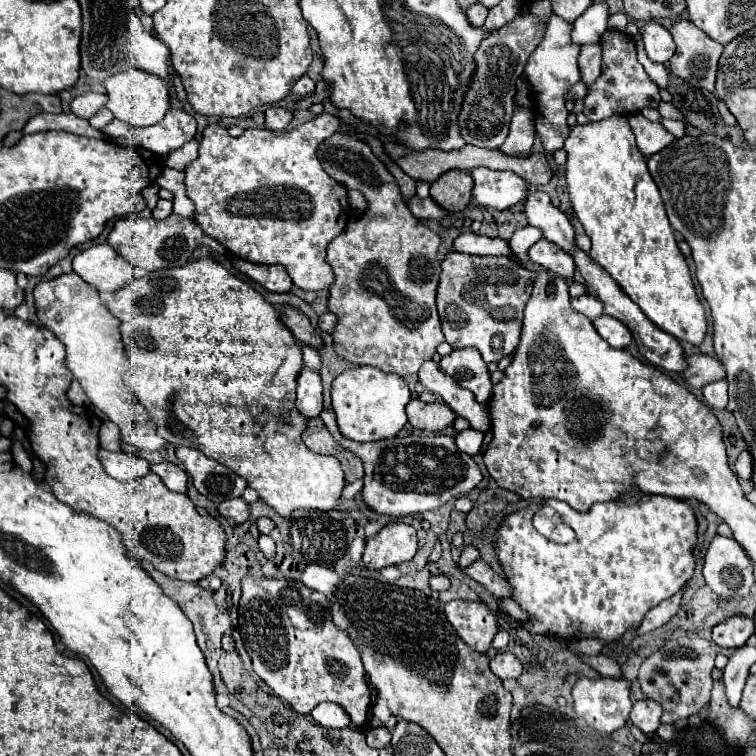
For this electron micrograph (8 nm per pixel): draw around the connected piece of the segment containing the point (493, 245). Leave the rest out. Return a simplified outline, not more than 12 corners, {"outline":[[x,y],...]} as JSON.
{"outline":[[464,232],[454,240],[456,252],[508,256],[502,238]]}

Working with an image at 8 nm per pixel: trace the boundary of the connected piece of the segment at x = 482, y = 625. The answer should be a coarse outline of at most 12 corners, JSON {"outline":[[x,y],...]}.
{"outline":[[452,600],[444,614],[468,646],[490,648],[498,626],[482,602]]}

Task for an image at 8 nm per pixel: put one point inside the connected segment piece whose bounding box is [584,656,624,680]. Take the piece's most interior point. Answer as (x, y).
(606, 666)

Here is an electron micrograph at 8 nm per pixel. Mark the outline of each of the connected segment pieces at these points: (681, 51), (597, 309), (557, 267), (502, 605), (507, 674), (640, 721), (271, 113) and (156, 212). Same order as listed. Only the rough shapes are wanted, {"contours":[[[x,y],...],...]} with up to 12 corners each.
{"contours":[[[678,18],[674,76],[715,92],[724,46]],[[584,294],[572,298],[572,308],[590,320],[602,316],[602,302]],[[538,240],[530,246],[532,262],[560,278],[574,276],[572,256]],[[510,598],[498,600],[498,608],[516,622],[524,622],[526,614]],[[502,650],[490,660],[490,670],[502,680],[522,674],[520,660]],[[638,700],[630,720],[644,734],[654,734],[662,706],[654,700]],[[268,108],[266,128],[284,130],[292,120],[286,108]],[[160,200],[152,210],[156,220],[164,220],[172,214],[172,202]]]}

